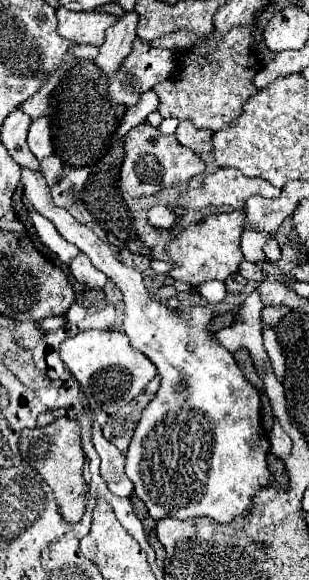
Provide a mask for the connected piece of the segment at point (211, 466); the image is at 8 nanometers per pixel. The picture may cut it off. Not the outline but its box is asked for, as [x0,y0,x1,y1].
[20,167,272,523]

